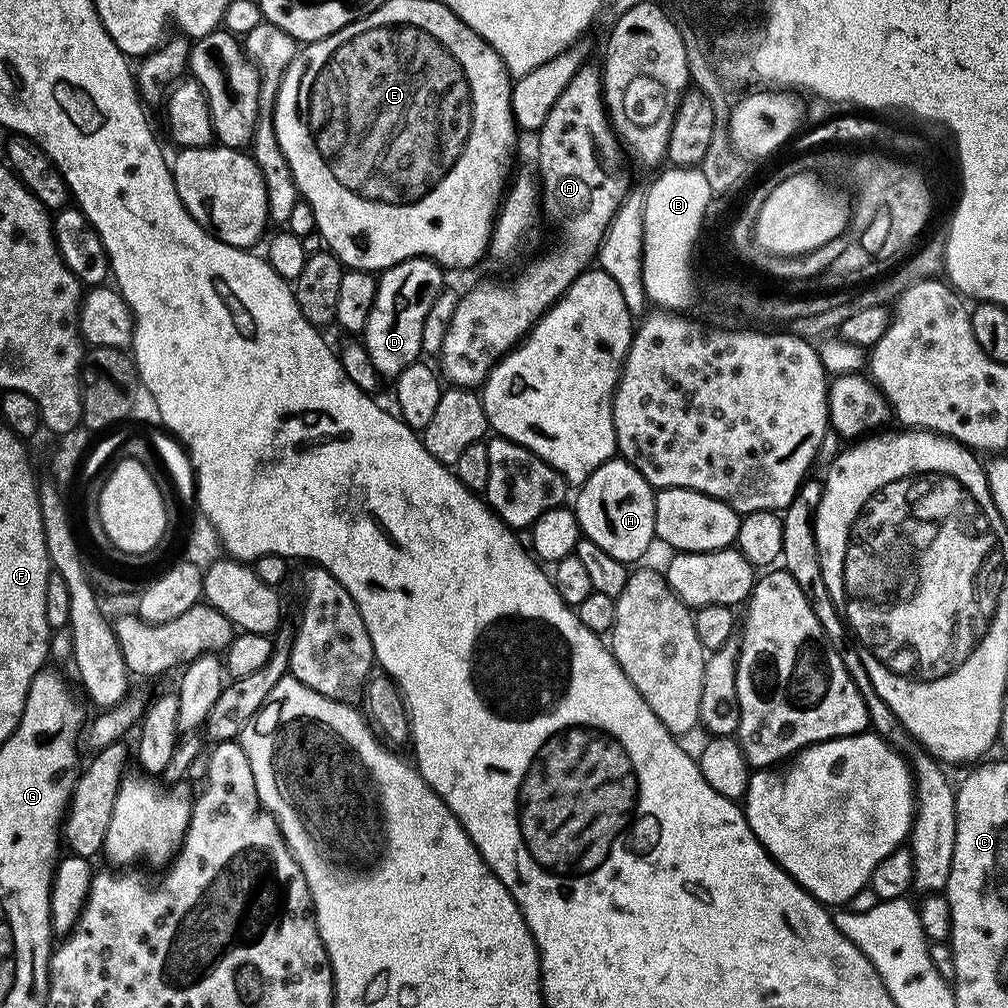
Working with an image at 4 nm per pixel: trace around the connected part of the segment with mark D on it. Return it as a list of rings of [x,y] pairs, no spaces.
[[[415,256],[398,262],[379,273],[374,294],[374,306],[370,306],[370,318],[362,333],[362,343],[374,370],[382,378],[395,378],[400,372],[421,359],[422,326],[426,326],[426,314],[430,306],[444,292],[445,269],[426,256]]]

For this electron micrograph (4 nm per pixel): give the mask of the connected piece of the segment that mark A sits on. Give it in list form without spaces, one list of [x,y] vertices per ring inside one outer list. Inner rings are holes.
[[[593,66],[582,67],[578,70],[578,74],[574,74],[574,78],[570,78],[570,86],[566,86],[566,90],[562,90],[562,94],[558,97],[558,102],[554,102],[554,106],[550,109],[550,114],[546,117],[546,122],[542,122],[539,133],[535,137],[535,140],[537,139],[536,164],[540,167],[540,172],[538,171],[538,183],[542,189],[542,208],[545,213],[548,211],[549,218],[556,223],[556,228],[560,231],[560,241],[558,241],[549,252],[544,252],[537,260],[530,261],[513,280],[484,280],[481,284],[474,285],[465,296],[463,293],[463,295],[457,299],[456,305],[454,306],[454,318],[450,318],[450,326],[446,330],[446,338],[442,338],[442,346],[438,353],[438,359],[440,359],[440,364],[438,363],[439,375],[443,377],[449,385],[473,390],[479,389],[481,385],[483,385],[484,379],[488,377],[488,371],[496,365],[496,361],[499,360],[500,357],[505,356],[506,353],[511,352],[512,349],[532,331],[532,327],[540,321],[541,316],[564,295],[564,291],[566,291],[582,273],[589,271],[591,264],[588,263],[590,263],[591,260],[593,263],[593,261],[597,259],[600,245],[604,240],[604,235],[607,233],[611,220],[614,219],[616,211],[620,208],[620,204],[623,203],[625,196],[630,192],[627,174],[624,172],[608,172],[606,166],[612,165],[613,162],[618,161],[620,158],[619,154],[615,152],[618,146],[618,137],[616,133],[612,131],[612,125],[608,118],[608,109],[604,106],[604,81],[602,79],[601,69],[599,67],[592,67]],[[600,148],[604,148],[604,162],[606,165],[600,161]]]

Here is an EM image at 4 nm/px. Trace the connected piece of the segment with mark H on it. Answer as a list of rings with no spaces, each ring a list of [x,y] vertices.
[[[620,456],[607,460],[598,470],[594,470],[594,474],[590,474],[585,484],[579,485],[577,492],[580,493],[576,496],[574,511],[581,533],[587,539],[602,546],[602,550],[606,550],[610,558],[618,558],[626,565],[631,565],[632,560],[640,560],[647,554],[648,547],[656,540],[656,492],[652,484],[646,482],[646,478],[643,478],[628,460]]]

